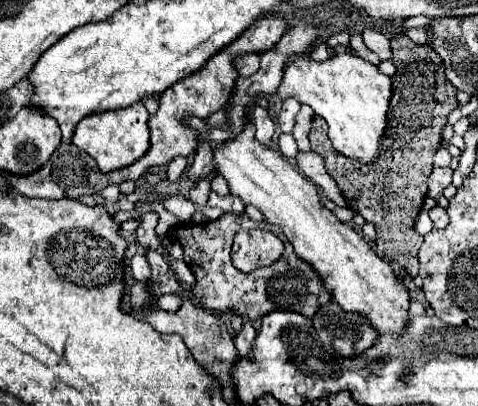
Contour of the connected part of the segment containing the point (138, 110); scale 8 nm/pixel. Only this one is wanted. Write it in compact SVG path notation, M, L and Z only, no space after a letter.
M134 103L126 109L116 109L116 111L104 111L104 113L94 113L82 123L78 123L72 143L86 151L96 163L102 173L110 173L116 169L124 169L138 159L146 155L150 149L150 131L148 131L148 117L150 113L146 111L144 103Z

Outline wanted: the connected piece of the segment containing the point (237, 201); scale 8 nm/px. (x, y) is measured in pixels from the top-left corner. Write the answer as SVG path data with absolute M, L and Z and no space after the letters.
M210 191L210 197L208 197L208 205L210 207L220 207L224 213L242 213L244 211L244 203L238 195L218 195L214 191Z

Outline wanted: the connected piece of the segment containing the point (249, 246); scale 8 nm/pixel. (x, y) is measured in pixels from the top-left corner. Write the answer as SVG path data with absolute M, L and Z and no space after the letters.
M268 229L238 231L232 245L232 263L236 269L250 273L278 261L282 251L284 243Z

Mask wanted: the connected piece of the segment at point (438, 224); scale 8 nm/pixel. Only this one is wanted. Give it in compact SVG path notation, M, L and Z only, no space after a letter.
M436 205L434 209L428 211L428 215L430 215L430 219L432 219L432 223L434 223L436 229L444 229L448 225L448 215L446 215L446 211L442 207Z

